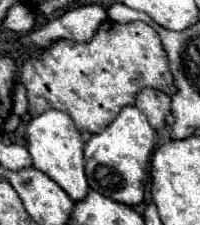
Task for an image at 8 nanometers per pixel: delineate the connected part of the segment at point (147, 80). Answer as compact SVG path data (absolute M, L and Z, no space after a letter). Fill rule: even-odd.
M105 21L87 43L55 41L43 49L39 57L31 57L23 63L19 81L27 89L29 113L33 117L49 109L59 109L71 115L81 133L103 131L123 107L135 105L135 95L141 89L149 87L167 95L177 91L161 39L157 31L143 21L127 25Z

